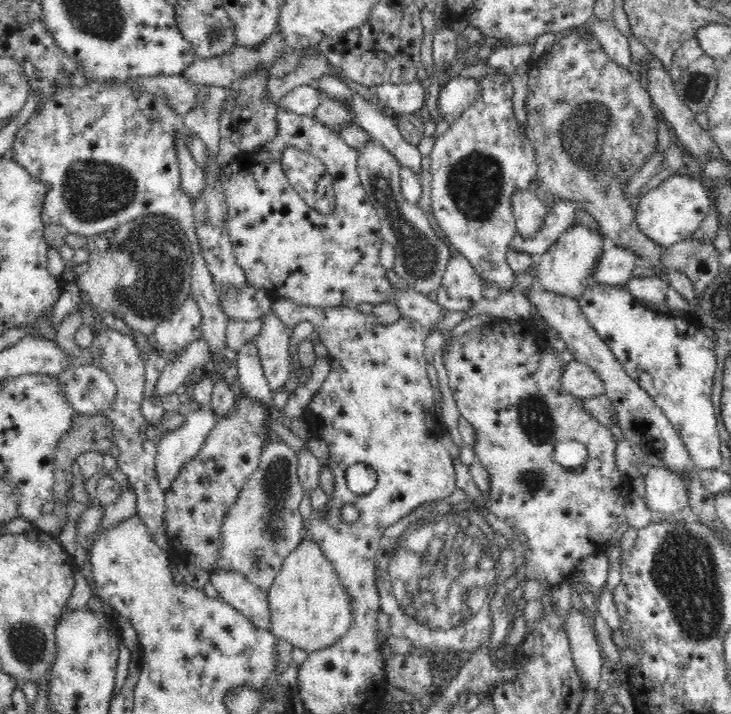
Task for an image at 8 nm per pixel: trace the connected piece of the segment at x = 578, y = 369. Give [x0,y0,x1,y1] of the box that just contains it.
[560,360,605,398]

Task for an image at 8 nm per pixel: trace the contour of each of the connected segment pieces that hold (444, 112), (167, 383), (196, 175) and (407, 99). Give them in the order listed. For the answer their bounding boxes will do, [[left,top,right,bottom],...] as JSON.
[[437,75,479,122],[155,336,210,398],[176,131,206,203],[373,80,427,115]]

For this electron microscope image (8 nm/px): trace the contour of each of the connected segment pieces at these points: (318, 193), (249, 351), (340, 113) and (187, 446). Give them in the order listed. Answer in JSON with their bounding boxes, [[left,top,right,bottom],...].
[[281,146,336,214],[237,340,273,405],[312,91,360,136],[154,408,218,492]]

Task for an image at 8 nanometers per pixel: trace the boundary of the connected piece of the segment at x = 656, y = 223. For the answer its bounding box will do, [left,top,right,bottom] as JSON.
[634,175,712,249]

